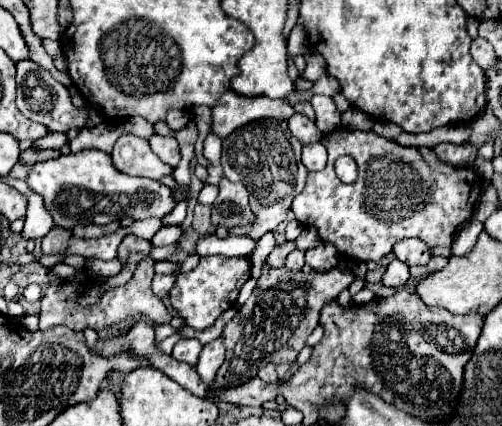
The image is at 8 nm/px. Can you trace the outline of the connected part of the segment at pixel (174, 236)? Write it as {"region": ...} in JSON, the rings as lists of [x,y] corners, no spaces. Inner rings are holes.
{"region":[[[167,225],[167,227],[161,227],[151,241],[155,247],[163,247],[163,245],[175,243],[181,235],[183,235],[183,229],[179,225]]]}

